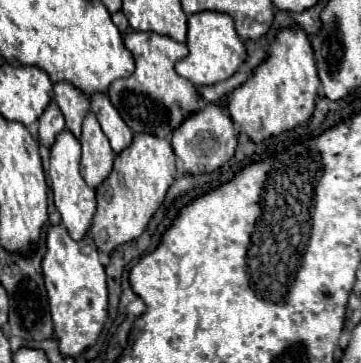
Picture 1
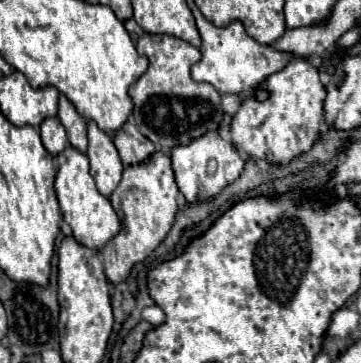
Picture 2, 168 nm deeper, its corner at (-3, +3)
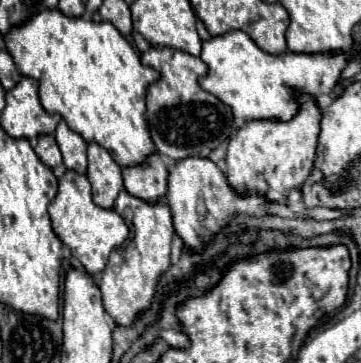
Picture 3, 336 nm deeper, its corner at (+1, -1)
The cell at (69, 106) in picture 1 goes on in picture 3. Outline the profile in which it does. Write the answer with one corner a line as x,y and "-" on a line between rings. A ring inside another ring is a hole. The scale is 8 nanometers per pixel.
61,119
55,129
55,139
63,153
63,165
77,173
85,173
87,169
87,141
69,129
69,125

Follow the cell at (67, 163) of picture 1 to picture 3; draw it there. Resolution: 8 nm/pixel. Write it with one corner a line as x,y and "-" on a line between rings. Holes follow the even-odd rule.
71,169
65,171
65,175
59,179
59,191
49,203
49,215
57,237
71,249
71,255
81,261
89,275
101,273
109,253
129,235
125,221
113,209
103,209
93,203
89,179
83,173

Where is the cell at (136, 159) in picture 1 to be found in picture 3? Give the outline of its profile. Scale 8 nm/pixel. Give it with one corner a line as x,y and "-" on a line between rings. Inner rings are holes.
125,189
115,199
113,211
119,213
131,229
129,241
121,249
113,249
107,265
101,275
101,293
103,307
119,325
133,325
139,311
147,309
155,293
157,277
169,267
171,237
173,237
173,219
165,199
161,201
143,201
129,195

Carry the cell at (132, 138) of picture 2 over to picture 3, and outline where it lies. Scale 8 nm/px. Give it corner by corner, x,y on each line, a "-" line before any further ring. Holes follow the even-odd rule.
153,151
143,163
123,167
125,189
145,201
157,201
167,193
167,167

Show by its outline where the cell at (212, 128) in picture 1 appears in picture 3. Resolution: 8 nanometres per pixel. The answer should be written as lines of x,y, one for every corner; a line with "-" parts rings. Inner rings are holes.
187,157
177,161
173,169
169,169
167,203
173,215
175,231
181,235
183,243
193,249
199,249
207,239
211,239
211,235
215,235
221,229
221,225
225,225
231,217
239,213
249,213
249,215
275,213
281,217
291,217
291,209
287,205
265,201
259,195
235,195
235,191
231,191
231,185
227,183
227,175
207,157
-
199,197
205,201
205,207
207,207
207,215
203,219
199,219
199,213
197,213

